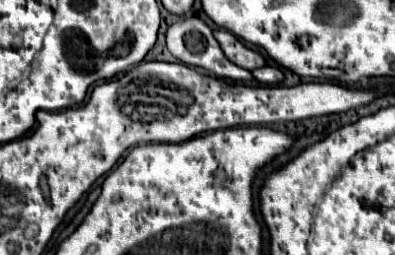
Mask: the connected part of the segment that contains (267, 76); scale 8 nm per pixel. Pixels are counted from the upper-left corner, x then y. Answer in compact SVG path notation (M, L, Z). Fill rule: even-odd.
M264 66L264 68L260 68L260 70L254 70L252 74L254 74L254 78L256 78L258 82L262 82L262 84L280 84L280 82L284 80L282 70L276 68L276 66Z

